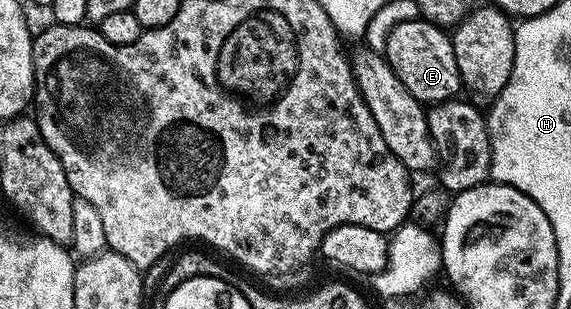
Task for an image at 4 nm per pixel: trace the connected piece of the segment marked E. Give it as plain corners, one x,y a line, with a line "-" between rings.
414,19
399,21
387,33
385,56
391,70
405,83
409,95
421,103
449,101
455,92
463,89
463,80
457,71
457,55
453,51
451,33
446,28
434,25
432,21

